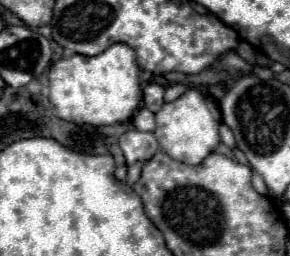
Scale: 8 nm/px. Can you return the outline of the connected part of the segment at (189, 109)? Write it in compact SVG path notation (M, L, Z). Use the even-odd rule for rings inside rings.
M196 89L186 91L182 97L178 97L172 103L164 103L164 107L156 113L156 139L160 143L160 149L170 155L176 161L182 161L186 165L200 165L204 157L208 157L214 147L220 143L218 125L222 121L220 109L216 101L202 95Z

